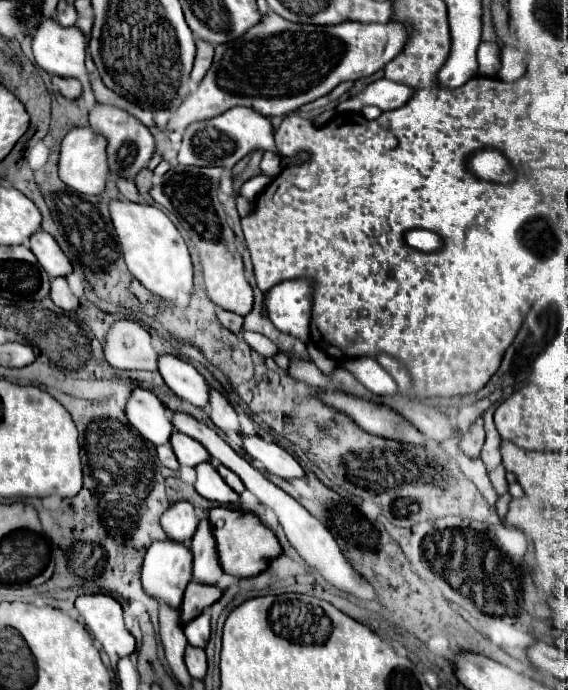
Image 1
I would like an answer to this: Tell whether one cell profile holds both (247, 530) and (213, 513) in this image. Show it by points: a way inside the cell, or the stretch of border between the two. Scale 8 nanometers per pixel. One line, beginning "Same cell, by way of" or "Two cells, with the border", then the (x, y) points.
Same cell, by way of (246, 530), (230, 517)

